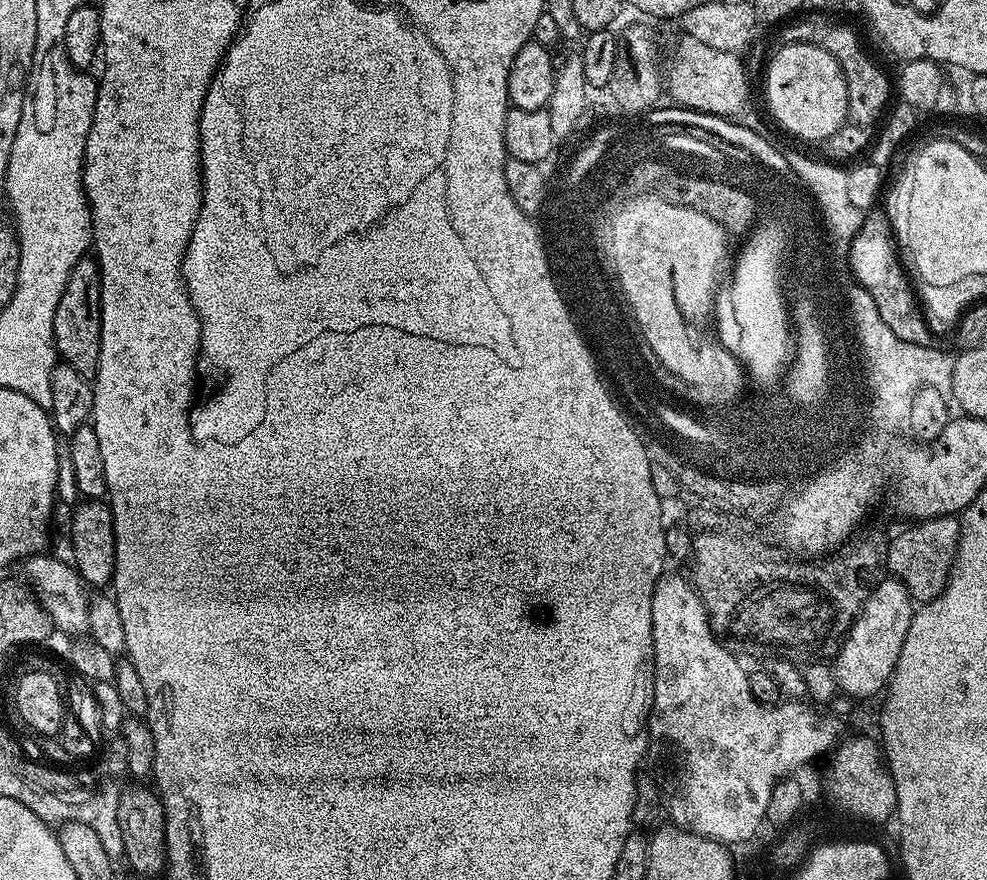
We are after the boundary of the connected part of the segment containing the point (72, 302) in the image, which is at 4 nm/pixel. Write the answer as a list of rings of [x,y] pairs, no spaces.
[[[82,259],[70,270],[66,290],[62,290],[62,298],[58,298],[58,310],[54,310],[54,342],[59,359],[89,378],[95,377],[98,370],[102,342],[101,302],[100,265],[95,259]]]

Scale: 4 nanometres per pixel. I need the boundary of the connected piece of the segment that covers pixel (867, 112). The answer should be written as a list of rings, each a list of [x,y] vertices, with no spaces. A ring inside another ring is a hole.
[[[793,19],[780,28],[782,29],[781,41],[784,44],[817,44],[819,48],[826,50],[826,54],[830,54],[830,58],[834,58],[834,62],[838,62],[838,66],[846,78],[849,119],[851,121],[860,120],[861,123],[867,123],[868,120],[879,121],[885,115],[886,109],[893,99],[894,84],[892,80],[888,81],[887,74],[872,61],[872,56],[864,49],[859,34],[844,24],[815,24],[812,20],[798,19]]]

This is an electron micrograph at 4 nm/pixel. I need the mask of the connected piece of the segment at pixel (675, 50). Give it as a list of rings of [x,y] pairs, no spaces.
[[[684,36],[672,48],[672,54],[666,60],[662,80],[666,92],[673,96],[681,108],[727,118],[735,117],[733,108],[744,98],[744,85],[750,82],[746,66],[737,64],[730,55],[712,51],[706,47],[703,39]]]

